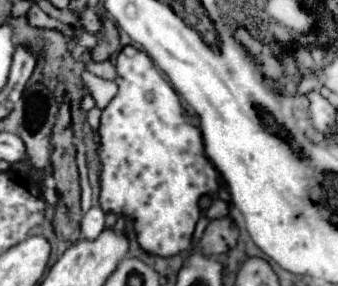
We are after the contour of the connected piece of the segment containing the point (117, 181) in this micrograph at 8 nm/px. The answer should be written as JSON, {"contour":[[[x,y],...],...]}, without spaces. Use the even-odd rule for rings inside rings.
{"contour":[[[132,45],[122,47],[116,57],[116,85],[118,93],[102,111],[98,127],[98,157],[102,163],[100,207],[104,211],[112,211],[118,217],[130,219],[134,225],[136,241],[146,253],[172,257],[190,247],[194,227],[200,219],[198,201],[202,195],[214,195],[220,189],[220,175],[204,153],[200,129],[184,119],[176,91],[168,81],[164,81],[152,59],[144,51]]]}

